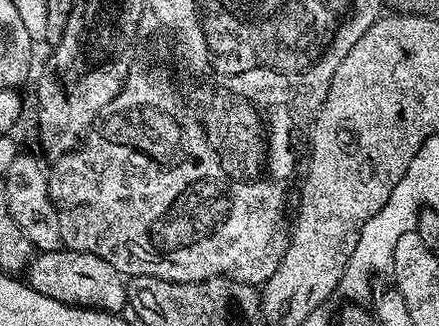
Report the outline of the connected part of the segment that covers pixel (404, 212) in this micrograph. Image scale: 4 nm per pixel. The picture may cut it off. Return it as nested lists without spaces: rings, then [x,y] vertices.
[[[404,175],[398,179],[397,185],[391,190],[390,197],[382,209],[370,217],[369,221],[363,225],[359,233],[358,243],[354,253],[351,254],[350,261],[344,267],[343,275],[340,278],[339,290],[341,296],[344,295],[352,303],[367,302],[372,295],[372,277],[375,272],[387,274],[391,272],[393,263],[394,245],[397,244],[398,237],[415,230],[417,217],[422,213],[421,205],[418,203],[408,203],[408,195],[396,195],[404,187]]]

